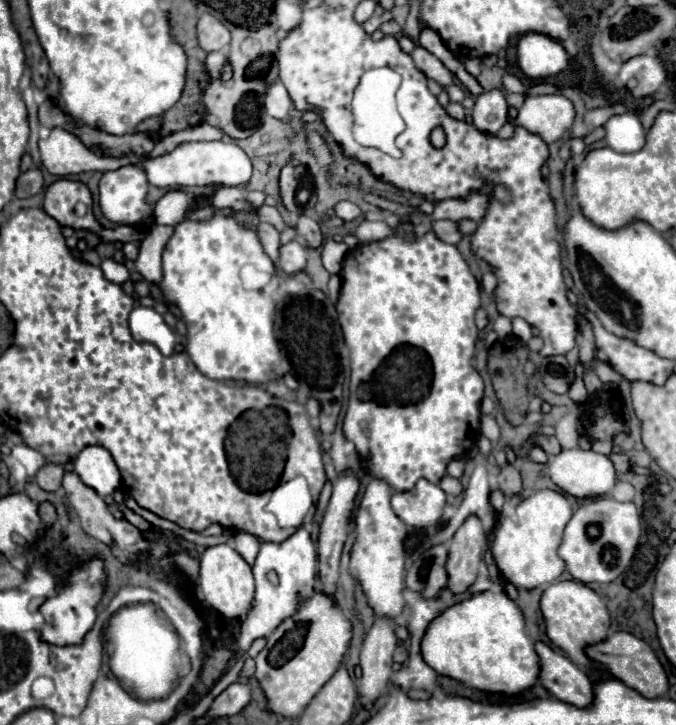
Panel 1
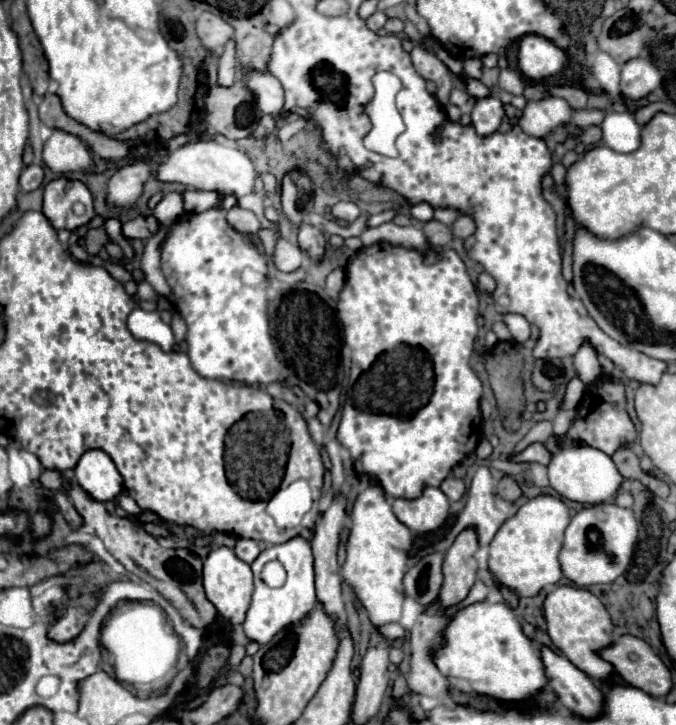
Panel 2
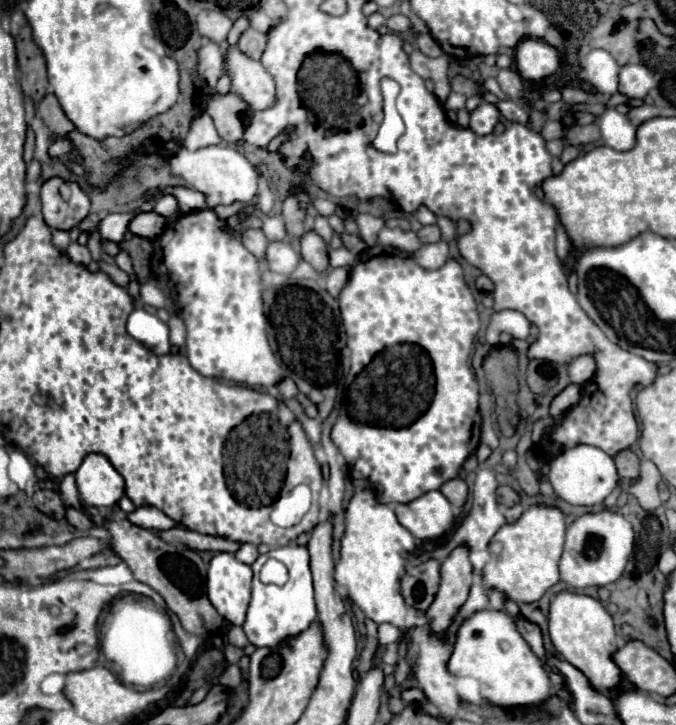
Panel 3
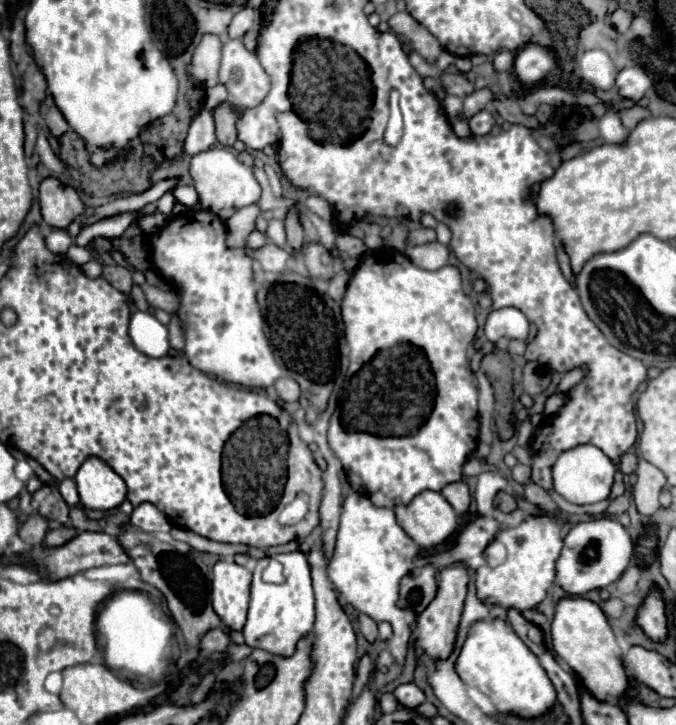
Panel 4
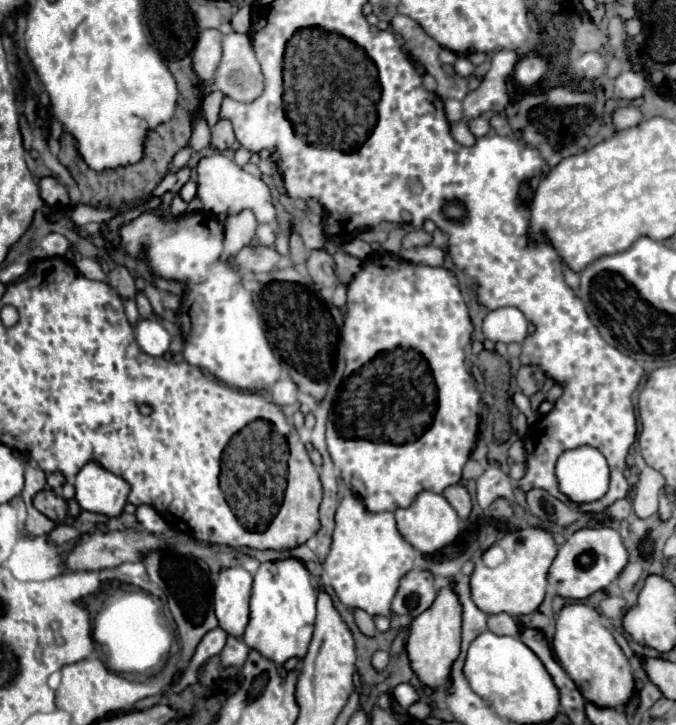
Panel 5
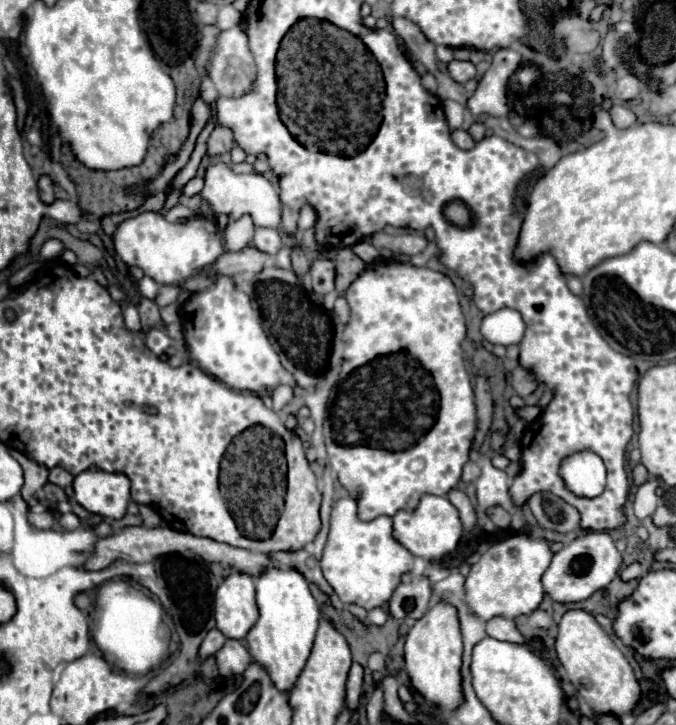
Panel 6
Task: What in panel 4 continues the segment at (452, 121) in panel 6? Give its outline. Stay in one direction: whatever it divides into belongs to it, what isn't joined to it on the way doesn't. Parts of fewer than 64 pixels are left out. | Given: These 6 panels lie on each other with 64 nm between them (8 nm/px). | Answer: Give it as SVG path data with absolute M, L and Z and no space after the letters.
M454 96L454 98L444 98L444 100L442 100L442 104L444 104L446 114L448 114L450 118L454 118L454 116L458 116L458 114L462 112L462 104L464 104L464 100Z

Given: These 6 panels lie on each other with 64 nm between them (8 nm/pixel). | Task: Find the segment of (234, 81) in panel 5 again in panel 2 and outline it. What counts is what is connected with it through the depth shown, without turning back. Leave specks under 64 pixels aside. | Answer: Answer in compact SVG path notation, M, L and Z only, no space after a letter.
M246 70L242 76L246 86L258 98L258 108L264 114L280 114L284 106L284 92L282 84L272 74L262 74L258 70Z

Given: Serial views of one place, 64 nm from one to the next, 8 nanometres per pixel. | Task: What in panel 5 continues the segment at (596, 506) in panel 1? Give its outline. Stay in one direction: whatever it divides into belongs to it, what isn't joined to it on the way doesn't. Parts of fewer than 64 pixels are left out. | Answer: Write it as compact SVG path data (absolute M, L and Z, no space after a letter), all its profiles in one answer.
M586 526L576 530L560 548L554 558L548 574L550 586L564 598L584 600L590 594L604 590L610 582L618 578L618 574L628 564L628 548L622 542L622 536L612 526Z

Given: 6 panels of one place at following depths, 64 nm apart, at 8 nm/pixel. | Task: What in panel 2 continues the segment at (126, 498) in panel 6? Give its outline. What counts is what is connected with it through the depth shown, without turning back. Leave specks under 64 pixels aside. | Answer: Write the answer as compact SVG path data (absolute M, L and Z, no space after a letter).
M88 450L76 464L76 482L96 500L106 502L122 492L122 476L104 450Z

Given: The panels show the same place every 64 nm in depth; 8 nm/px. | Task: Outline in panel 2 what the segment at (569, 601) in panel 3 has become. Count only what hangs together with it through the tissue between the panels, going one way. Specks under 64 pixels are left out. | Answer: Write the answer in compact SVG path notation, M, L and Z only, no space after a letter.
M558 586L548 592L544 600L544 616L548 622L548 636L552 644L582 672L590 678L604 680L612 672L612 666L604 662L596 652L608 644L612 644L612 620L604 604L590 590L576 586Z

